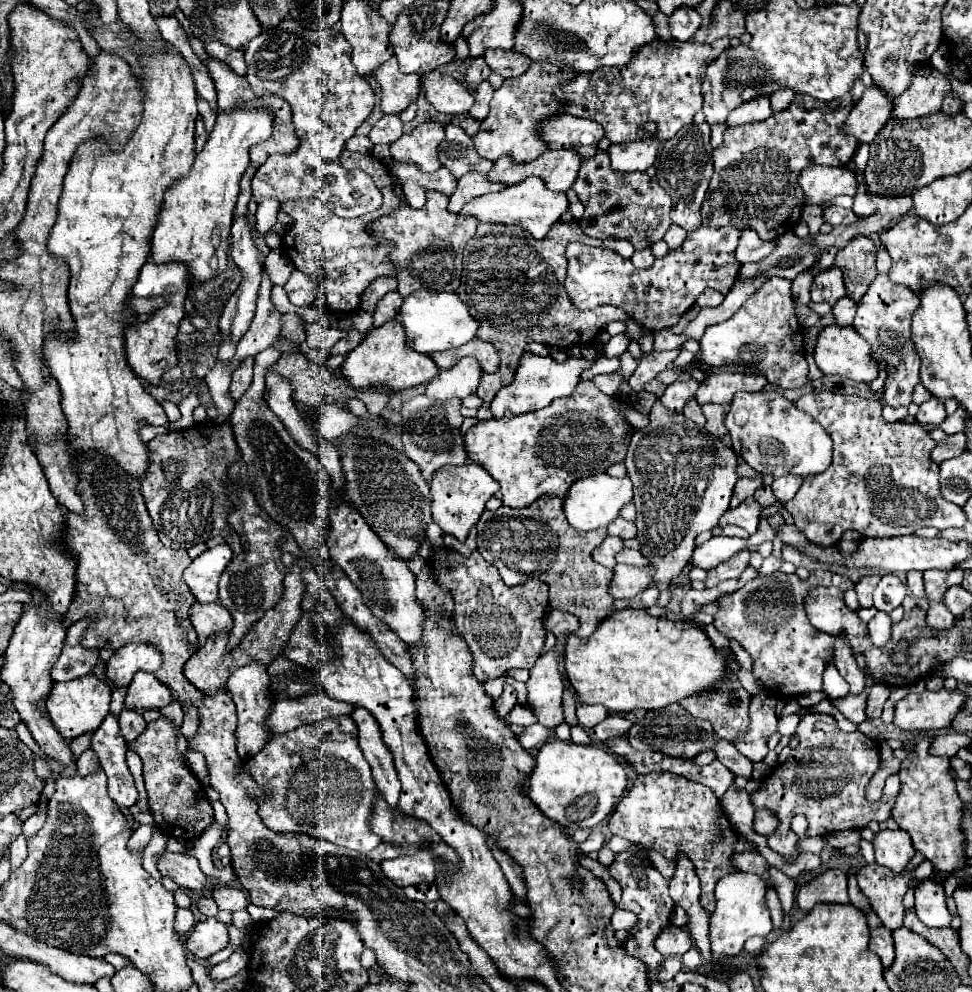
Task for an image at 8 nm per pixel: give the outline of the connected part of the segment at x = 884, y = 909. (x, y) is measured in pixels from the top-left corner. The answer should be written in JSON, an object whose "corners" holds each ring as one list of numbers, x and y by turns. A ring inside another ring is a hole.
{"corners":[[925,859,915,870,894,873,878,862,866,864,858,870,858,886,872,902,872,910,880,916,882,924,888,930,896,930,902,926,904,908,902,898,908,890,908,884,913,878,920,881,928,879,933,874,933,864]]}

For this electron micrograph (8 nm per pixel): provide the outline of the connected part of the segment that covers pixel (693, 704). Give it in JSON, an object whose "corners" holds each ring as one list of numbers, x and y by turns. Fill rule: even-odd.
{"corners":[[728,674,714,694,708,694,706,698,686,698,680,702,680,706,694,714,694,718,710,720,714,732,730,744,734,744,734,736,748,730,748,704,750,694,740,686,736,674]]}

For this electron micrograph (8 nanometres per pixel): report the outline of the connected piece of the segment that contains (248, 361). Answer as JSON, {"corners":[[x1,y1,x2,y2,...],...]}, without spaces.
{"corners":[[248,356,236,366,236,370,232,374,232,384,230,384,230,394,232,394,234,400,238,400,246,392,246,388,250,386,250,382,252,382,252,364,254,364,254,356]]}

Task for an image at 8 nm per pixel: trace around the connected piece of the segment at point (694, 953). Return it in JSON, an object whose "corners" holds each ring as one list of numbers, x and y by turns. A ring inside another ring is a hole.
{"corners":[[692,946,684,956,682,956,682,964,684,964,684,968,688,968,688,970,694,970,694,968,698,968,698,964,702,962,702,958,700,958,700,954,698,954,698,948,696,946]]}

